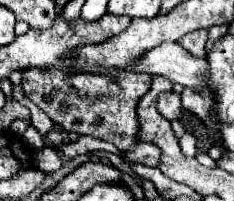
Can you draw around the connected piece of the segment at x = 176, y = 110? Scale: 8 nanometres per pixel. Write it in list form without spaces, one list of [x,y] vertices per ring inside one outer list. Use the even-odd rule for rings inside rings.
[[[167,91],[167,93],[159,95],[157,107],[159,107],[159,113],[163,113],[163,117],[167,117],[169,121],[179,119],[179,115],[181,115],[181,93]]]

